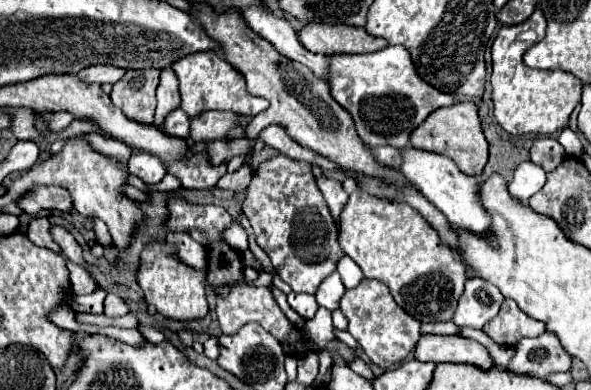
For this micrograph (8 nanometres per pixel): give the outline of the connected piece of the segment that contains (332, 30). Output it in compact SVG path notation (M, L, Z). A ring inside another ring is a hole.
M310 23L298 31L302 45L312 53L374 53L388 43L380 37L372 37L364 27L352 25L322 25Z

